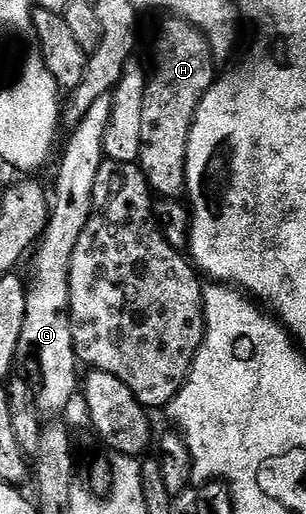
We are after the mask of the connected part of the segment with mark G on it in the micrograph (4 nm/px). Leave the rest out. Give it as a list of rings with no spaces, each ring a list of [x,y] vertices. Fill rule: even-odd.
[[[103,95],[94,101],[90,113],[76,123],[72,137],[64,149],[64,156],[56,167],[56,188],[50,191],[50,210],[48,224],[38,246],[35,248],[36,260],[32,263],[32,281],[27,282],[26,321],[22,321],[21,352],[36,362],[36,371],[40,374],[40,387],[36,391],[36,408],[44,417],[60,417],[78,395],[78,360],[74,349],[72,319],[68,315],[70,287],[68,273],[78,237],[88,224],[94,201],[94,181],[98,181],[104,164],[104,142],[106,125],[110,125],[110,113],[114,99],[112,95]]]

